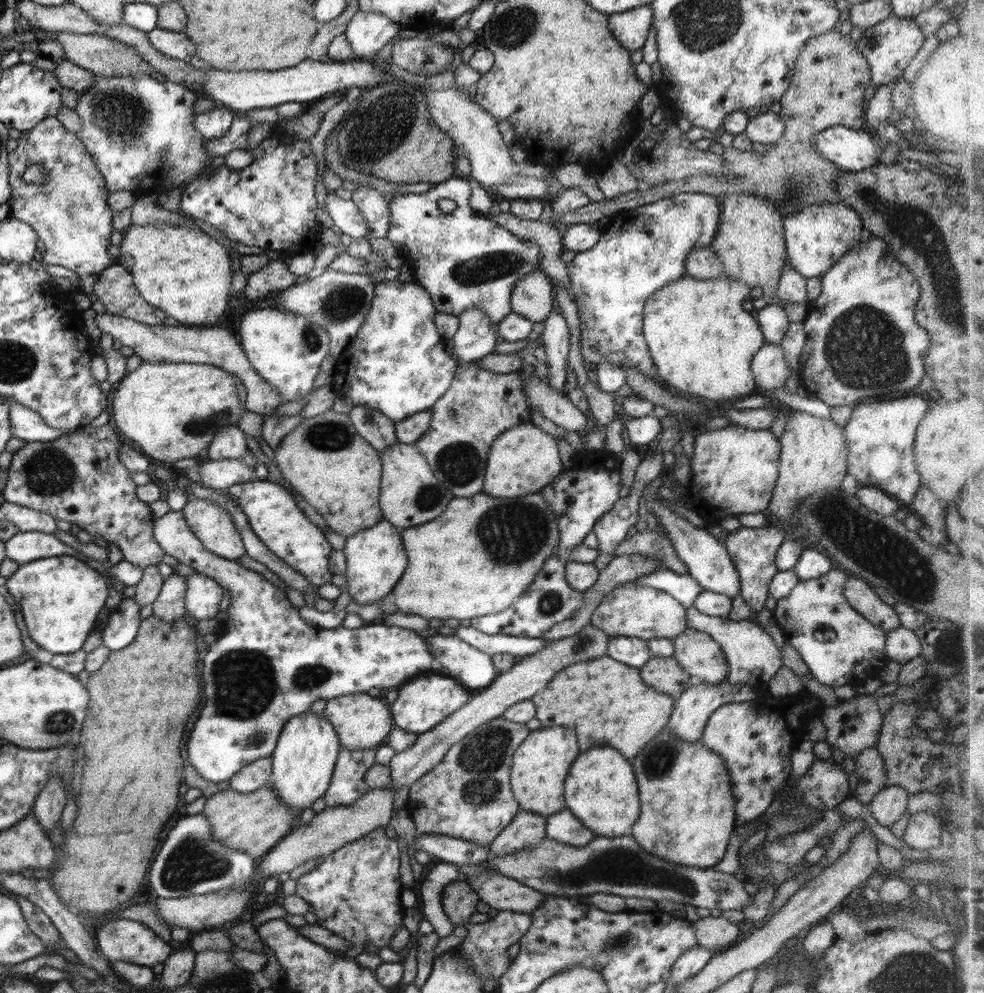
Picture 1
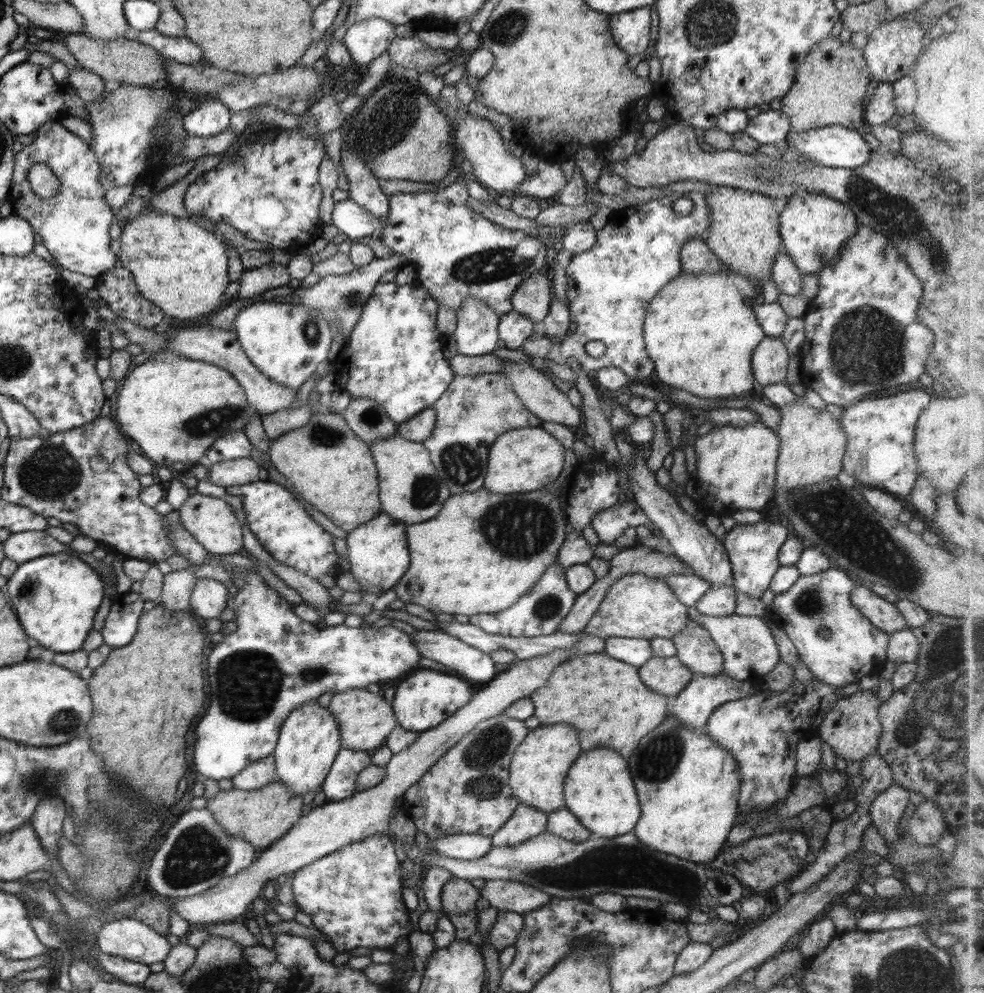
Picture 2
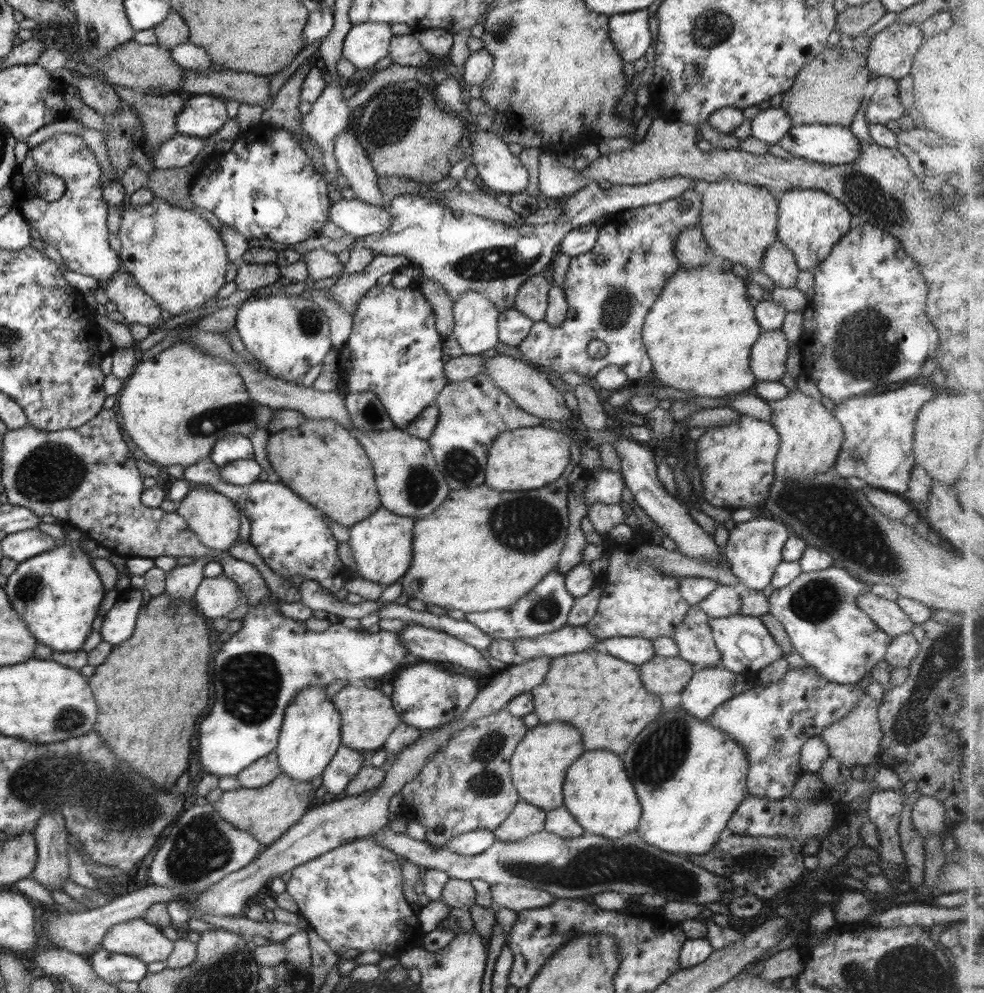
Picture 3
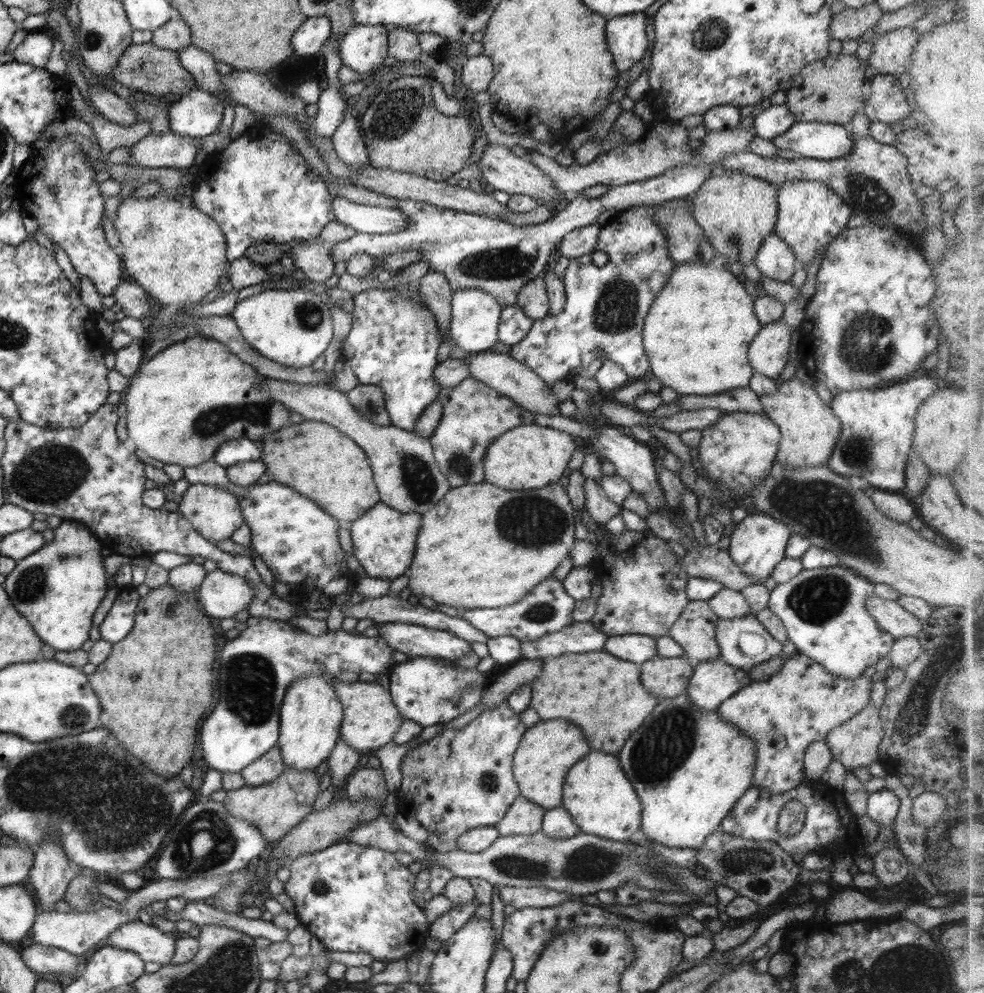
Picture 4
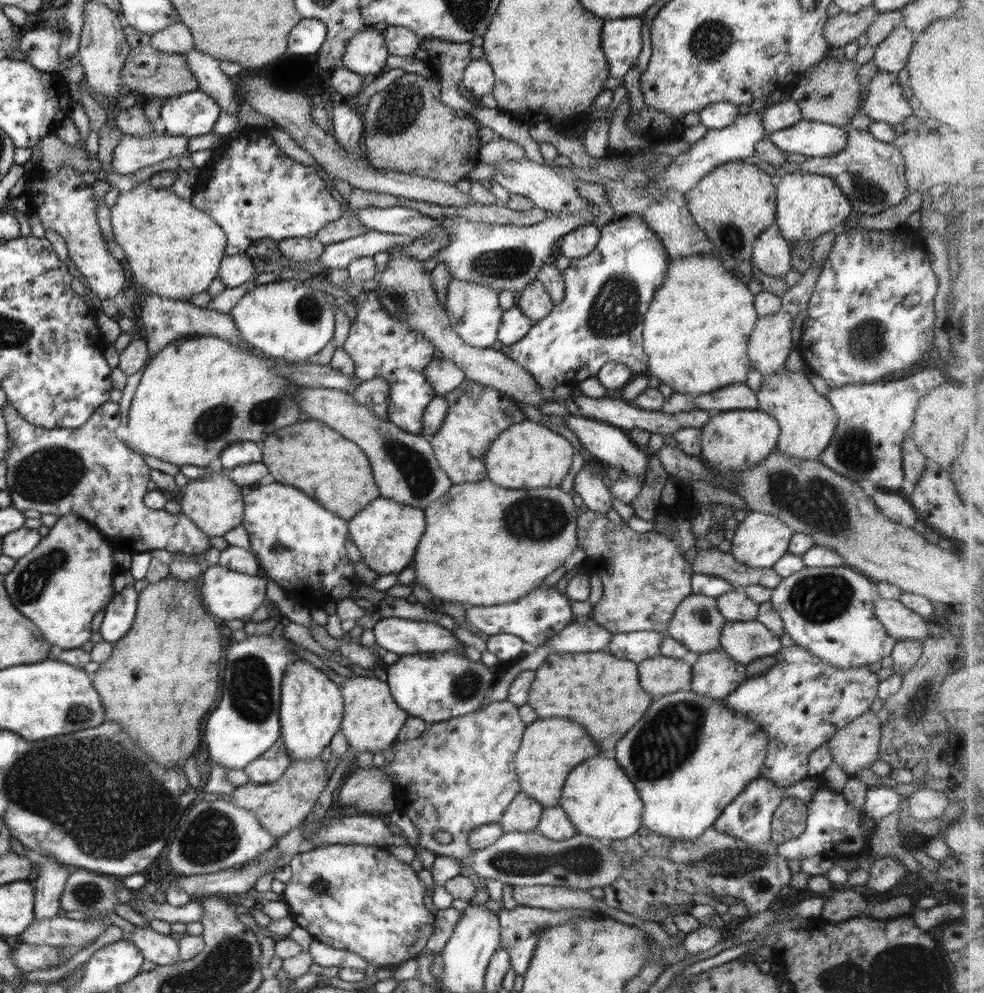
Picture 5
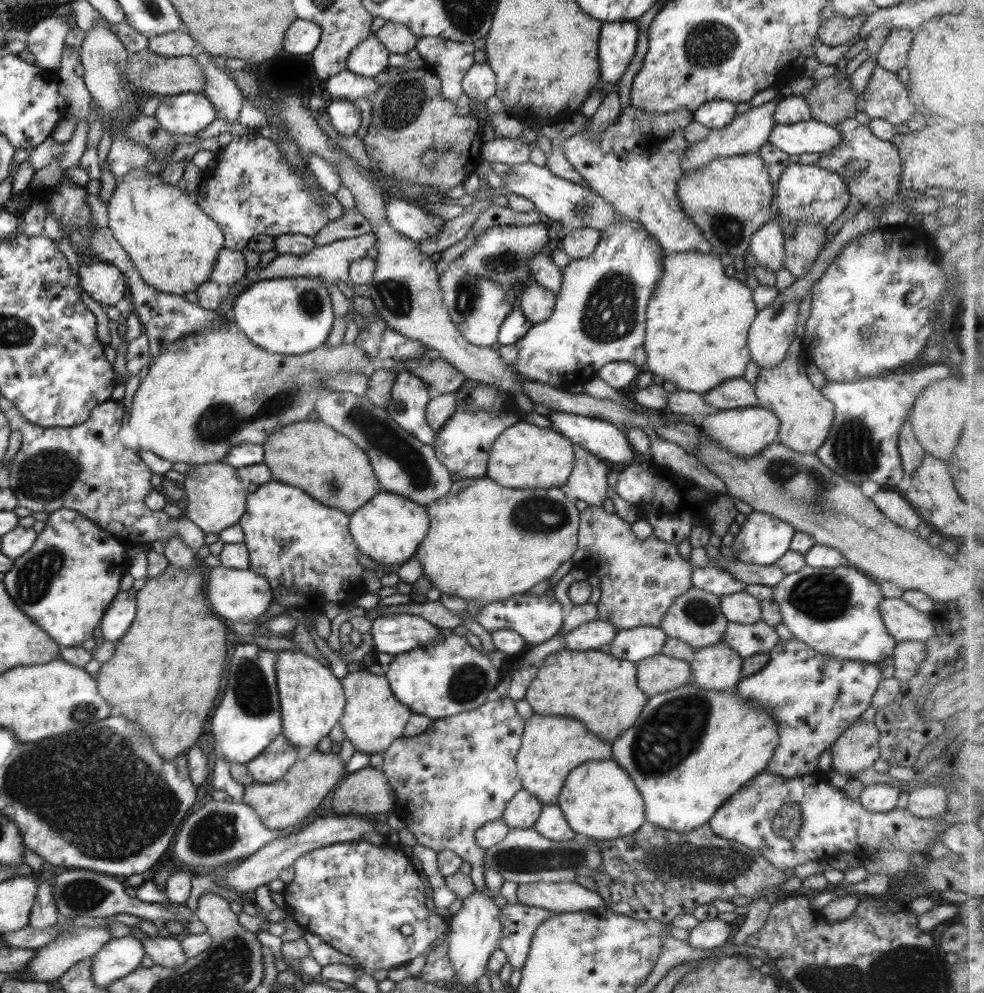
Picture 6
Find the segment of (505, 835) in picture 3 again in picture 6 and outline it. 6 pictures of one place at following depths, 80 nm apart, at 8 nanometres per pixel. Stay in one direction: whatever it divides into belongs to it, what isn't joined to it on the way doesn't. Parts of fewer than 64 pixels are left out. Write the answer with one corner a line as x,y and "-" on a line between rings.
522,788
508,802
501,818
511,829
527,829
534,826
543,805
536,796

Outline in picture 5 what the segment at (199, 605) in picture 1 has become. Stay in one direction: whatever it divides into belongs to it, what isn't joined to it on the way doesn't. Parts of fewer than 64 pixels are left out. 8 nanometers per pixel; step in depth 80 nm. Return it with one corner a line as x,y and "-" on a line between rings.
217,564
210,565
201,574
199,590
203,604
212,616
225,621
242,620
251,619
254,612
267,600
266,584
266,579
260,575
250,576

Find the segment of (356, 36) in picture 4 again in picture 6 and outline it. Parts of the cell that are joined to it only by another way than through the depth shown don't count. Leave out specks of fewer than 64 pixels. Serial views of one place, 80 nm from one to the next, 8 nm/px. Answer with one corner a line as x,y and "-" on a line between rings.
372,34
350,52
346,59
347,69
354,74
374,79
380,72
387,71
390,54
376,39
376,34

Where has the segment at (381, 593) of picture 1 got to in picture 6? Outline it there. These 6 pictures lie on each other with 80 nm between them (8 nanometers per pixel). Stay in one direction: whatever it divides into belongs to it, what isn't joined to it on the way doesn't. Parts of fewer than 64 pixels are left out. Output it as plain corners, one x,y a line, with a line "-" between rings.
381,491
349,516
349,532
362,554
370,556
379,565
402,566
414,558
418,545
429,532
430,520
425,506
404,496

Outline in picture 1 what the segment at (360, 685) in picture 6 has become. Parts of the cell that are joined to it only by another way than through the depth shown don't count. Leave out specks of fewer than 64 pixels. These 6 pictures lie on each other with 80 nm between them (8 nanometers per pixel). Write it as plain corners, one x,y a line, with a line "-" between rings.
352,693
327,700
324,716
333,724
342,747
347,749
376,749
384,744
395,724
389,703
368,693

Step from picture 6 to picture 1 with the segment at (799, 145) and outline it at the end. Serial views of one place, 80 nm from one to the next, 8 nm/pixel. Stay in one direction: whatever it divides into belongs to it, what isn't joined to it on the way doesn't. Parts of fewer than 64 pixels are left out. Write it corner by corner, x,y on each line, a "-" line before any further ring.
842,125
826,128
826,130
817,132
813,136
813,143
815,144
815,151
834,163
836,166
843,168
846,171
859,171
869,166
874,166
880,163
878,147
876,146
876,138
871,134
869,129
851,129

